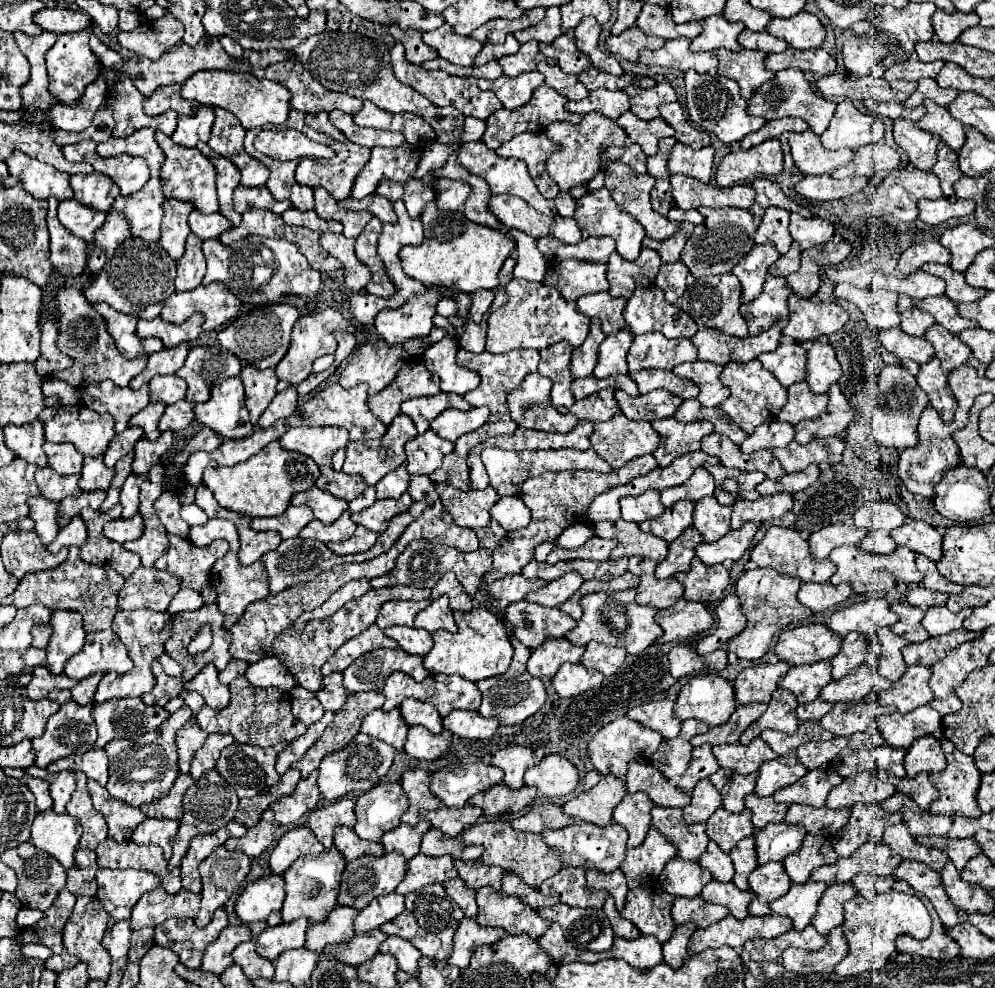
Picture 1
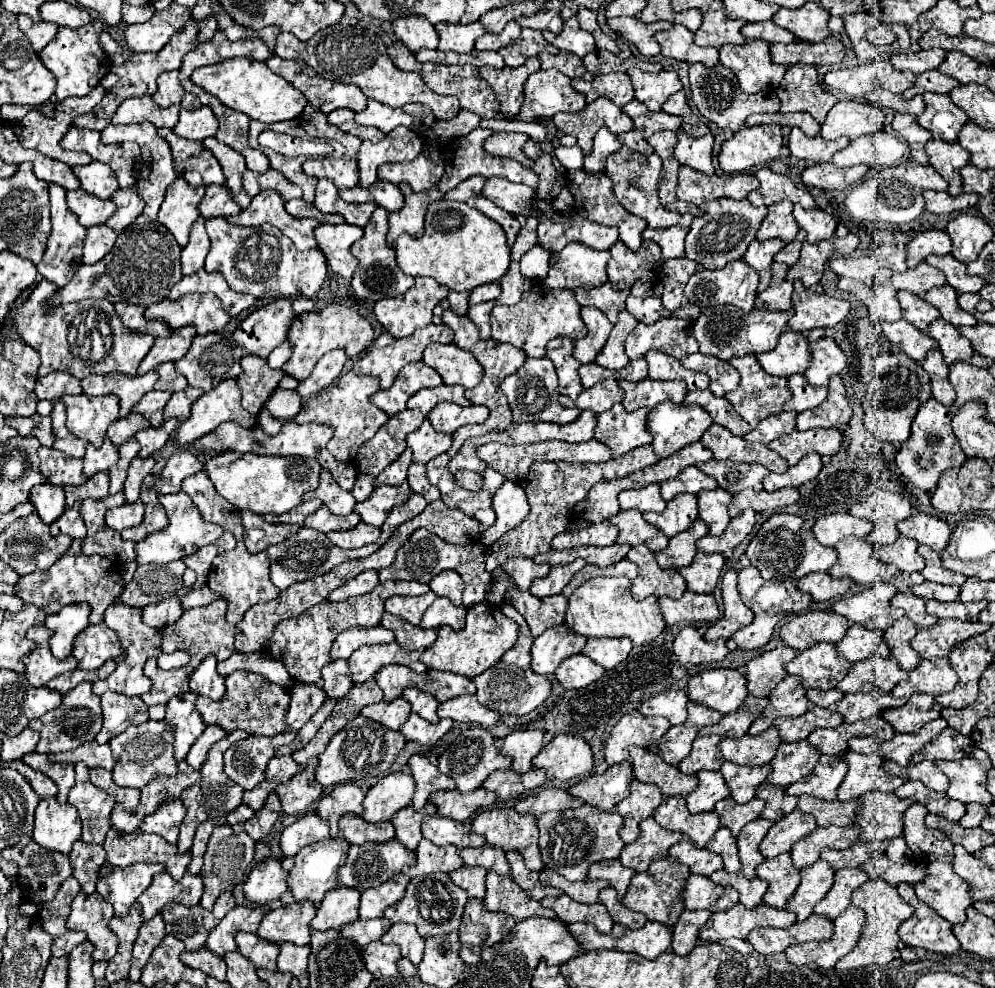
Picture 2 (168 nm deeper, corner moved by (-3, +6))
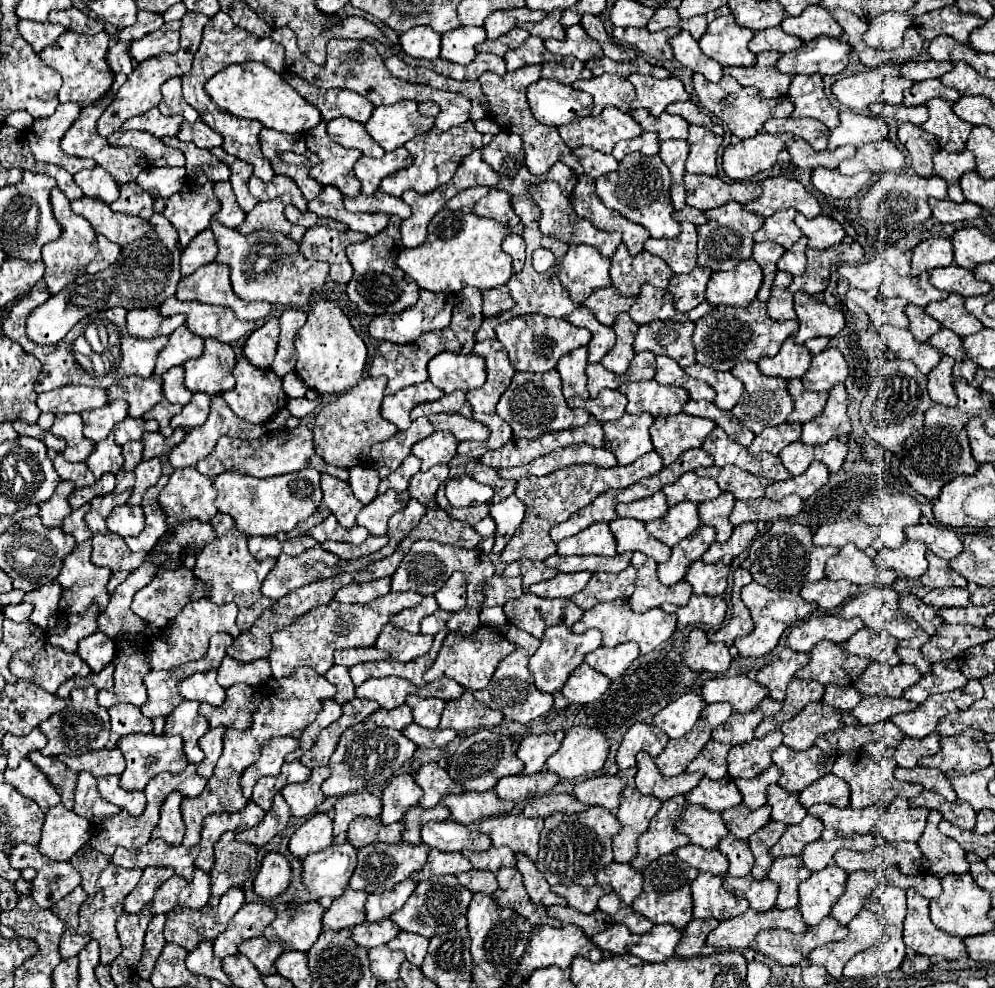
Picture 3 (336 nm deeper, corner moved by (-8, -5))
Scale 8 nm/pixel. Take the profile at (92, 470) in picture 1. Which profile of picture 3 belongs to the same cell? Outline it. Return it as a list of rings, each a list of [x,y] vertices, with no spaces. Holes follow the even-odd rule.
[[[110,433],[104,441],[96,443],[96,449],[86,459],[86,465],[94,477],[100,479],[104,473],[116,473],[122,467],[122,461],[122,449],[114,443],[114,435]]]

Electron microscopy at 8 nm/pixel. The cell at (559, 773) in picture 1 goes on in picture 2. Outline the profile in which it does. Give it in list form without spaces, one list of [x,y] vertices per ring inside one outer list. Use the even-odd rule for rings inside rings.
[[[557,734],[533,760],[533,768],[543,768],[559,780],[581,778],[593,768],[589,742],[575,734]]]

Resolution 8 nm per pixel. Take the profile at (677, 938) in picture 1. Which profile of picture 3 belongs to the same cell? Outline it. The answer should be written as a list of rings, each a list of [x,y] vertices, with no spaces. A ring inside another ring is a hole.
[[[692,919],[684,931],[682,931],[682,939],[676,947],[676,955],[678,957],[698,957],[702,955],[702,947],[706,941],[706,935],[718,925],[716,919]]]

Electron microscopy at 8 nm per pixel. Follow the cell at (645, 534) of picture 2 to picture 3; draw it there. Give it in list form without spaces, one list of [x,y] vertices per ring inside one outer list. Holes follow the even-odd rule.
[[[616,519],[610,523],[610,529],[616,537],[616,549],[618,553],[626,551],[640,551],[652,559],[666,561],[670,559],[670,547],[648,535],[646,527],[642,521],[636,519]]]

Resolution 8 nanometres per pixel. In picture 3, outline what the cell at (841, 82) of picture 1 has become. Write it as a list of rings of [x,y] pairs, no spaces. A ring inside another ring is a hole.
[[[886,63],[875,69],[858,73],[852,77],[838,79],[832,85],[834,97],[854,111],[864,111],[872,103],[901,103],[887,105],[903,105],[904,91],[912,87],[912,81],[900,75],[900,67],[894,63]]]

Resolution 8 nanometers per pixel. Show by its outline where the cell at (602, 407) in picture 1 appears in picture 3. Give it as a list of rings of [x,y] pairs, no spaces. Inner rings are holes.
[[[604,389],[596,399],[586,399],[586,401],[570,399],[568,405],[586,409],[600,423],[620,419],[626,413],[626,397],[620,391],[612,391],[612,389]]]

